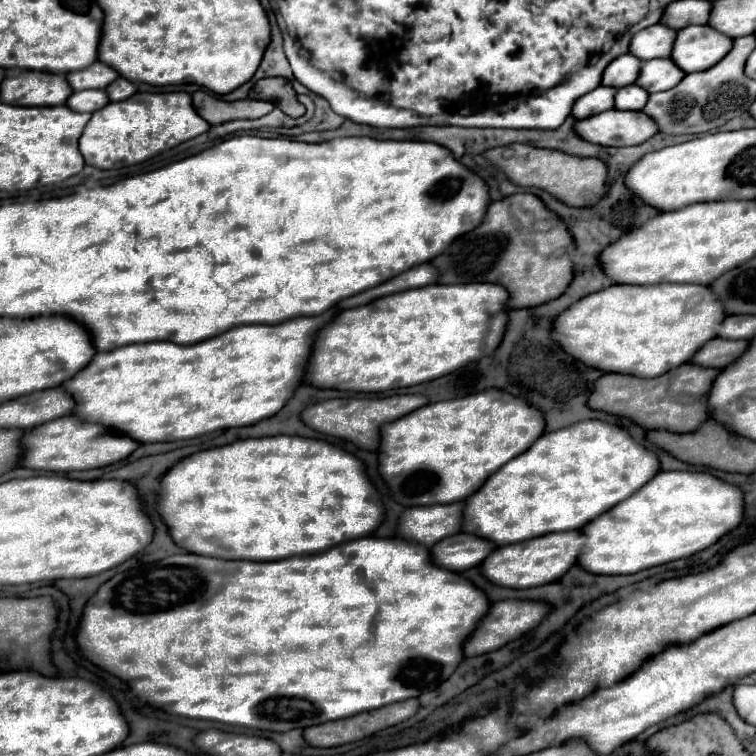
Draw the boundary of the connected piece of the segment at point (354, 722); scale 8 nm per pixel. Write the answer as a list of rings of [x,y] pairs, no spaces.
[[[409,699],[405,703],[393,703],[389,707],[381,707],[371,713],[361,713],[351,719],[309,727],[303,731],[303,737],[313,747],[337,747],[337,745],[359,741],[385,727],[397,725],[413,717],[417,709],[419,709],[419,701]]]

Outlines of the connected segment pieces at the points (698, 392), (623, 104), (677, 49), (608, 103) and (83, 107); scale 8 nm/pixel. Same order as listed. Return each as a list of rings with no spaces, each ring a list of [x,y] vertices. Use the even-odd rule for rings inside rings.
[[[691,363],[675,367],[673,371],[667,371],[665,375],[659,375],[655,379],[607,373],[597,379],[595,389],[589,397],[589,407],[593,407],[595,411],[605,411],[609,415],[627,417],[645,429],[689,433],[695,431],[707,419],[703,397],[709,393],[715,377],[717,369],[705,369]]]
[[[635,83],[629,87],[617,89],[617,99],[615,99],[615,109],[619,111],[641,111],[649,99],[649,93]]]
[[[691,25],[677,31],[671,59],[685,73],[705,71],[729,53],[731,43],[733,39],[721,35],[713,27]]]
[[[599,85],[597,89],[589,91],[581,99],[577,99],[577,103],[573,105],[571,115],[575,119],[587,119],[589,115],[597,115],[597,113],[603,113],[607,109],[613,109],[613,97],[615,97],[613,87]]]
[[[89,89],[89,91],[75,91],[69,99],[67,105],[73,111],[85,111],[85,113],[93,113],[101,107],[105,107],[109,103],[109,97],[103,89]]]

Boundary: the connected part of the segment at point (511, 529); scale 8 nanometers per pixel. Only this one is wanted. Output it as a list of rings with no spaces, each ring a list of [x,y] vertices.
[[[581,421],[541,435],[541,439],[537,439],[525,455],[517,455],[517,459],[511,459],[505,467],[501,467],[501,471],[493,473],[481,491],[473,493],[473,497],[465,501],[465,527],[461,527],[461,533],[489,539],[499,547],[521,543],[525,539],[533,539],[535,535],[547,535],[553,531],[581,529],[587,521],[625,501],[657,473],[657,455],[635,443],[625,429],[603,421]]]

